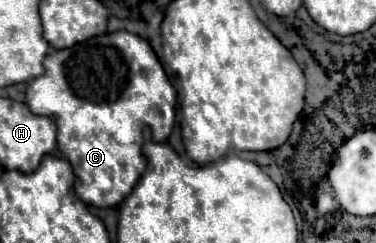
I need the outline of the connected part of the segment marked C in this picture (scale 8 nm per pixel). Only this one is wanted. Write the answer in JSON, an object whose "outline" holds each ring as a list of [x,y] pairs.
{"outline":[[[126,30],[102,34],[72,48],[52,50],[44,58],[44,68],[44,76],[34,78],[28,86],[26,104],[34,114],[48,116],[56,122],[58,148],[78,176],[78,198],[84,204],[96,208],[118,206],[132,192],[138,178],[146,170],[148,160],[142,152],[144,132],[150,130],[154,142],[166,142],[166,138],[170,136],[170,126],[174,126],[176,118],[174,86],[170,84],[152,46],[144,38]]]}

